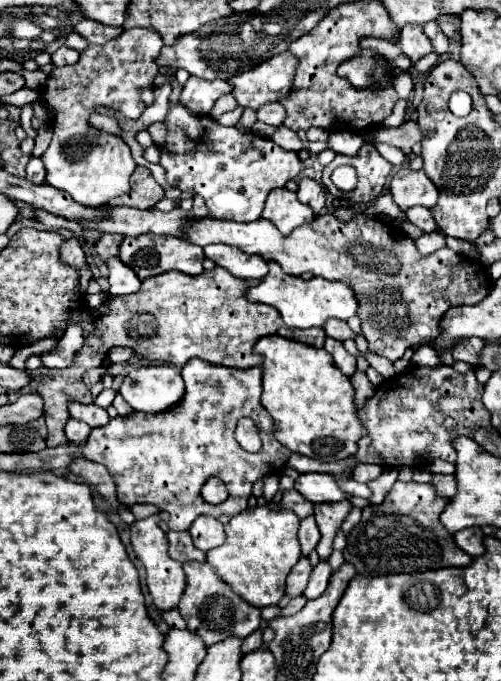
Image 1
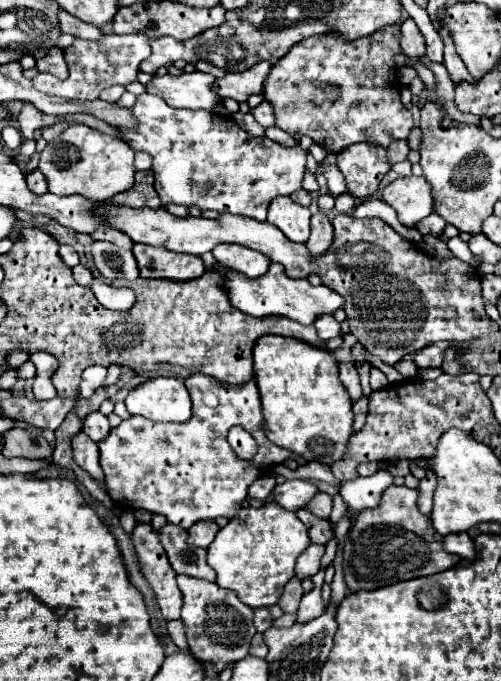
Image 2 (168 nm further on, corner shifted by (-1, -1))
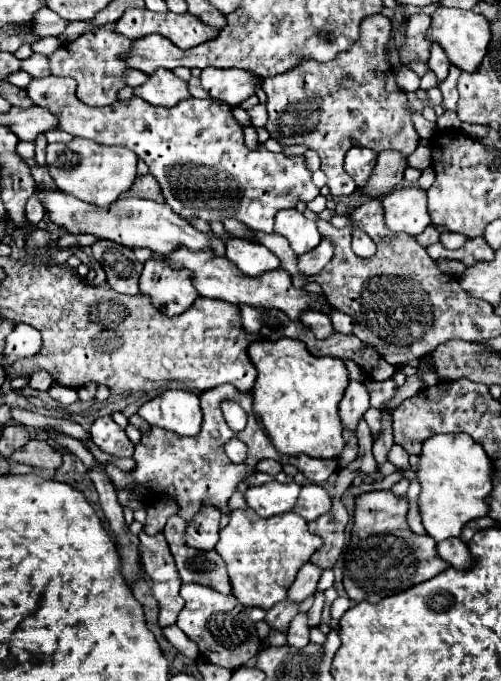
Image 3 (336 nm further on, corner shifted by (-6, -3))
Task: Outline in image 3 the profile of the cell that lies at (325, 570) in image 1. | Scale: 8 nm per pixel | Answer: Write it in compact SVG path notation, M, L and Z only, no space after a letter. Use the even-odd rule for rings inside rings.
M299 613L287 631L287 643L291 647L305 647L309 643L309 625L307 625L309 613Z

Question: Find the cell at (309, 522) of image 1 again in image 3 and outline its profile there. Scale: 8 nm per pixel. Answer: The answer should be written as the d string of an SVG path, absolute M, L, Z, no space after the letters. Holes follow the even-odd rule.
M307 561L303 565L303 569L299 569L297 573L297 579L295 583L291 585L291 591L289 591L289 599L295 601L295 603L301 603L305 597L313 595L315 589L317 589L317 581L321 577L321 567L317 567L315 563Z

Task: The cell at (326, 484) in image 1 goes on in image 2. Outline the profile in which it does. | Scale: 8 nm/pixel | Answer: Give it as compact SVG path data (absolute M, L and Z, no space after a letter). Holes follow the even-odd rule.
M292 479L292 481L286 481L282 485L276 485L272 491L272 499L274 499L274 503L282 505L284 509L298 511L298 509L306 507L310 497L314 497L316 493L318 493L316 485L312 485L308 481Z

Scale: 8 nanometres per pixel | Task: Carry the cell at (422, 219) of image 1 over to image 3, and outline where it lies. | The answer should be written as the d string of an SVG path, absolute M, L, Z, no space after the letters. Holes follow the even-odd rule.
M429 225L423 233L419 233L419 235L417 235L417 239L419 239L419 243L423 243L423 247L433 245L433 243L439 243L439 237L441 237L441 233L437 231L437 227L435 227L435 225Z

